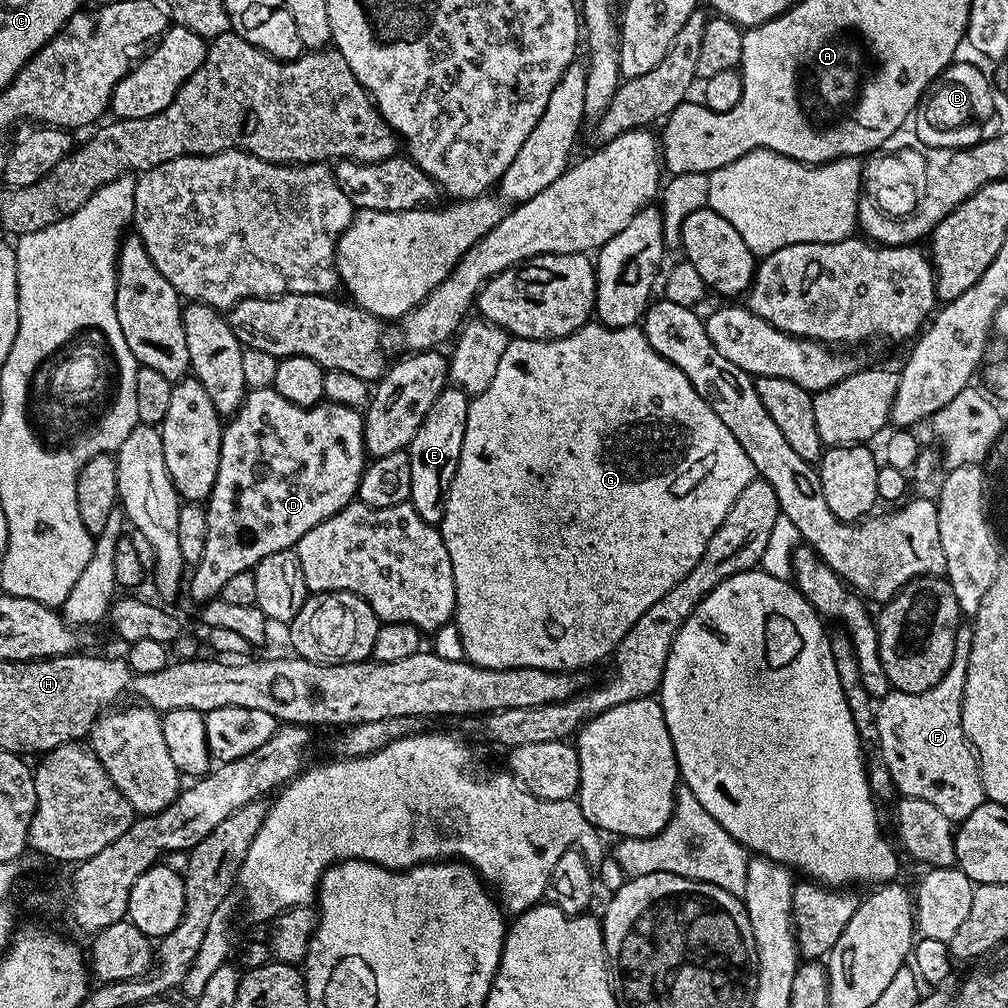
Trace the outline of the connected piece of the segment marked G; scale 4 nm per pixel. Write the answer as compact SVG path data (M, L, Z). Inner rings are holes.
M589 322L583 324L576 332L571 332L569 336L557 340L509 339L506 354L502 354L502 362L498 362L498 374L494 374L494 382L490 382L486 390L471 397L466 418L466 434L462 438L462 454L458 458L458 470L454 474L454 482L450 482L448 496L444 499L444 517L440 519L438 525L446 542L446 554L450 554L450 566L454 566L456 591L454 628L456 624L457 630L460 631L460 644L464 647L463 655L467 663L476 664L479 668L537 668L547 672L576 672L584 670L580 668L588 668L591 664L598 663L603 656L611 657L619 646L620 639L632 629L634 622L638 622L638 618L642 618L642 614L646 614L646 610L650 610L650 606L654 606L654 602L658 602L662 594L666 594L674 585L682 582L682 578L686 578L690 570L694 570L710 538L714 538L718 526L722 526L726 514L730 514L730 506L734 506L734 498L738 498L738 494L742 494L742 490L746 490L746 486L750 486L750 482L754 479L757 479L756 467L750 462L750 458L746 458L746 450L738 446L738 438L734 438L734 434L726 430L726 422L722 422L722 418L718 418L718 414L714 414L712 407L700 397L698 390L690 386L686 374L682 374L678 366L666 362L666 358L662 358L654 351L643 327L607 328L599 322Z

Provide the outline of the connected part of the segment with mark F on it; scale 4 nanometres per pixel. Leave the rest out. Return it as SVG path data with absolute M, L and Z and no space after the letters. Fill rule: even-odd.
M961 626L956 631L956 653L952 665L942 682L922 694L889 690L886 695L879 697L877 704L880 705L876 708L876 736L880 739L880 756L884 759L884 768L892 779L891 787L901 797L920 798L922 801L933 803L954 824L969 817L986 800L980 781L980 761L976 759L975 751L962 730L962 698L971 645L971 627Z

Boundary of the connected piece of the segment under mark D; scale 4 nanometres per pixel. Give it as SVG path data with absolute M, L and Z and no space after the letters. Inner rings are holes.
M273 387L251 389L240 408L223 425L220 434L218 478L206 501L206 550L202 562L191 569L186 584L186 592L192 595L196 606L217 599L222 586L226 586L234 574L255 569L256 564L270 554L295 549L306 530L314 530L314 526L326 522L326 518L353 503L360 491L365 467L364 418L357 409L327 402L302 408L294 402L286 402L286 398Z

